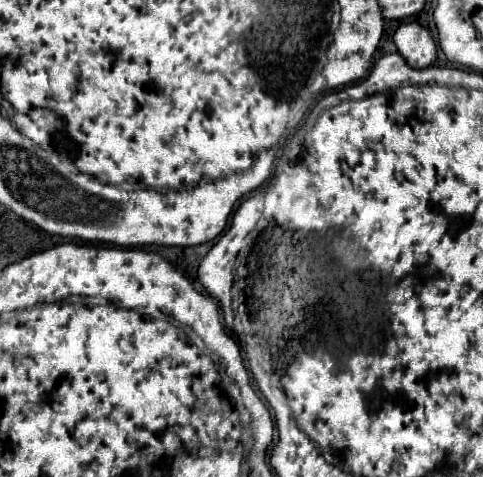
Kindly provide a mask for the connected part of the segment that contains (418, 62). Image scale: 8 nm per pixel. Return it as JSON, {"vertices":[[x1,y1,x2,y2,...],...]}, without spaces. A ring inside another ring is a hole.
{"vertices":[[418,22,400,24,394,32,394,44,412,68,428,68,436,60,436,42,428,28]]}

